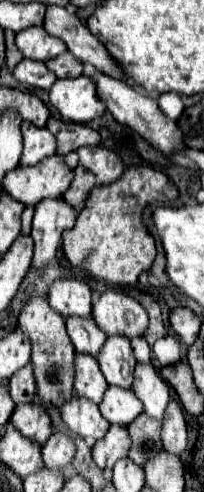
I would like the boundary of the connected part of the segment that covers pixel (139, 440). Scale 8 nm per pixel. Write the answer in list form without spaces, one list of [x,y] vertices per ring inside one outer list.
[[[139,414],[129,426],[129,436],[131,436],[131,450],[129,450],[129,458],[133,462],[137,462],[139,466],[143,466],[149,458],[153,458],[153,454],[163,450],[163,442],[161,442],[161,422],[153,420],[145,414]]]

